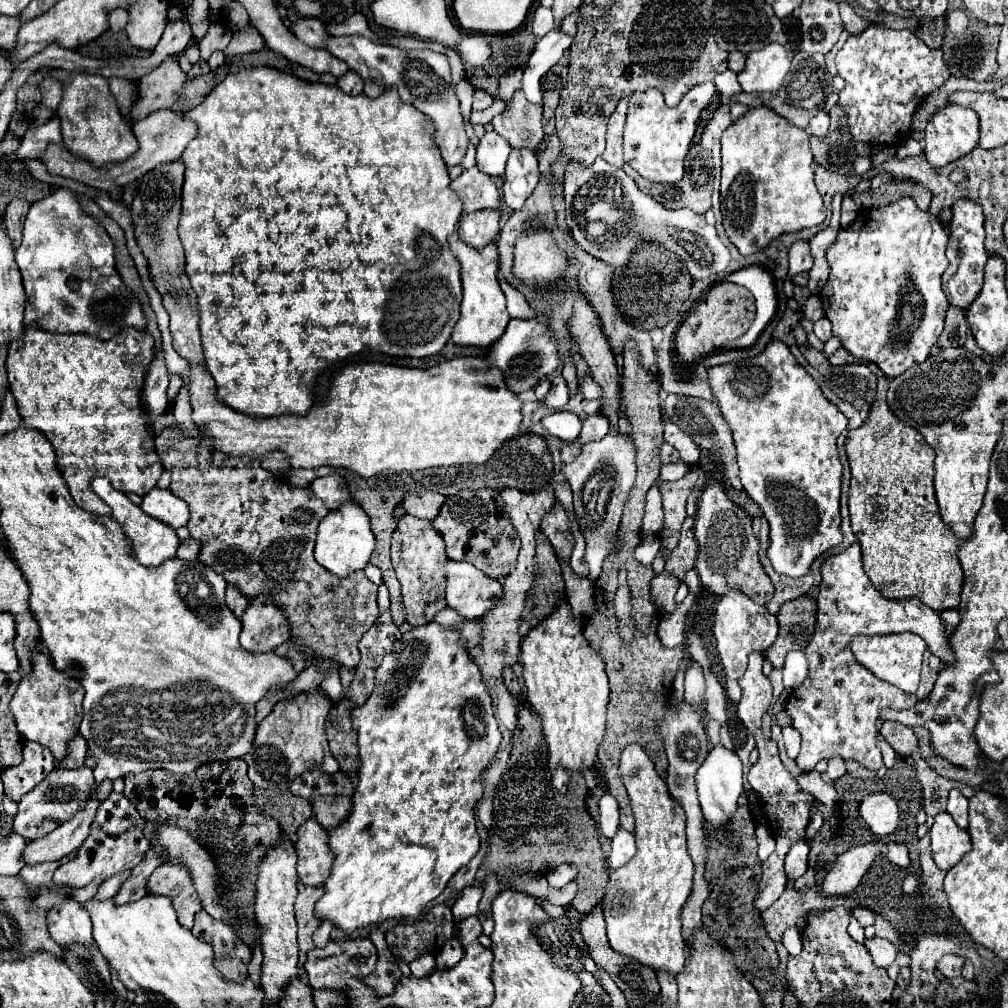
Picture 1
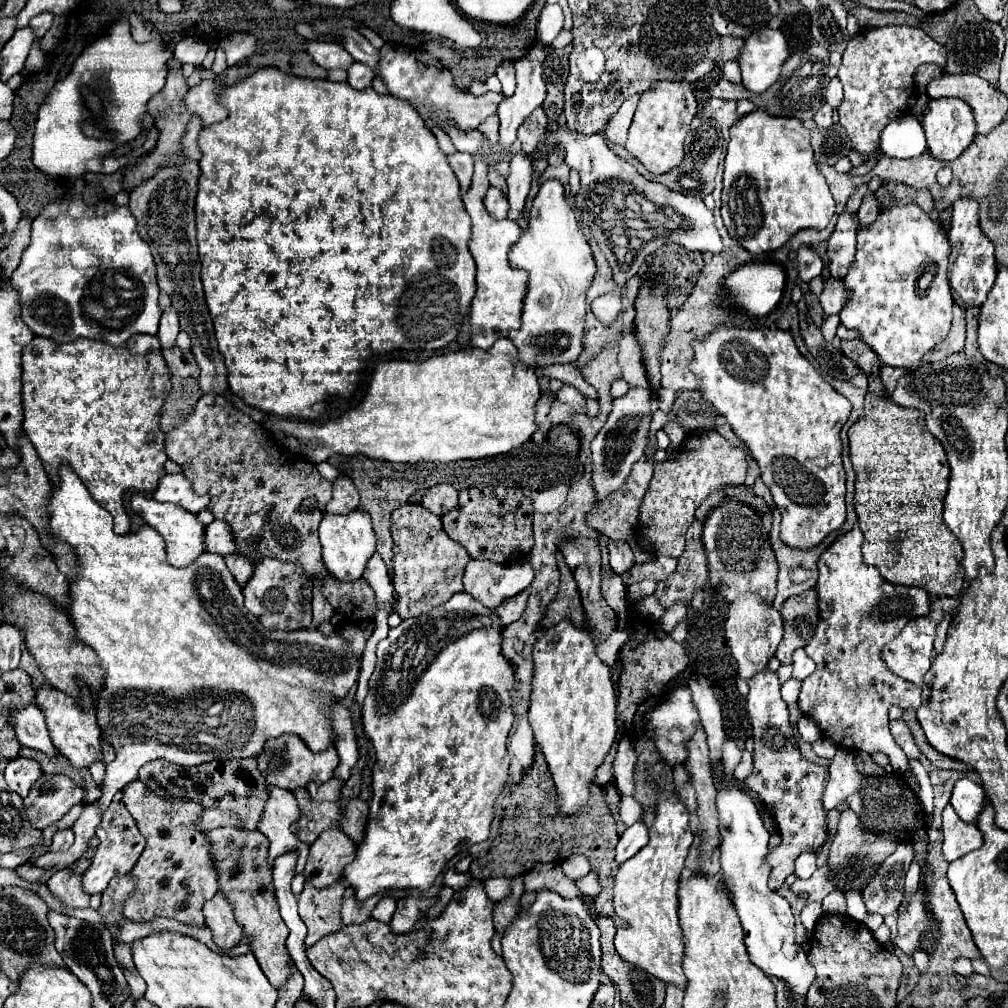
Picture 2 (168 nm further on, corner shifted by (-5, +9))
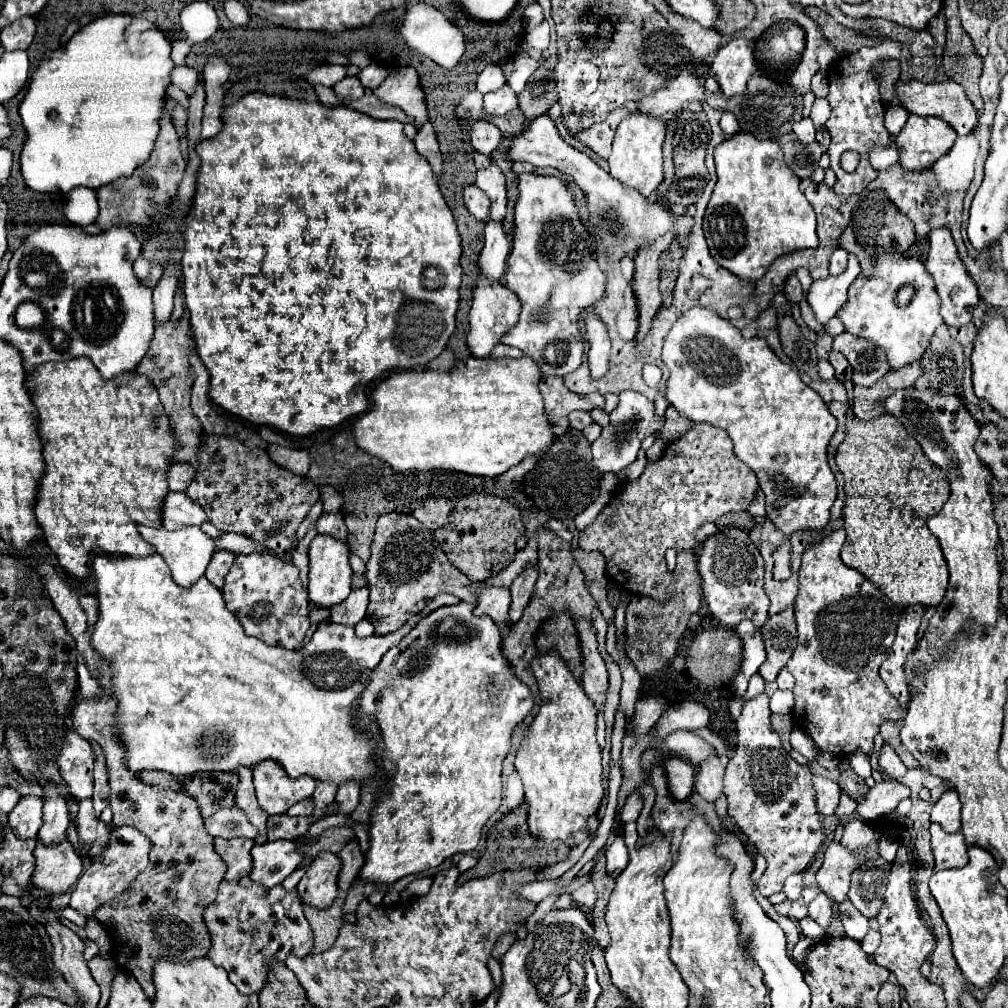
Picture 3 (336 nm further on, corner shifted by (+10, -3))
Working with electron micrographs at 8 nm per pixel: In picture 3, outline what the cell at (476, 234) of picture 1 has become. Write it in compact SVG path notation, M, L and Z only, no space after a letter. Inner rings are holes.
M476 184L464 188L464 202L466 202L466 208L470 210L470 214L476 220L480 220L480 222L488 220L488 216L490 216L490 200Z

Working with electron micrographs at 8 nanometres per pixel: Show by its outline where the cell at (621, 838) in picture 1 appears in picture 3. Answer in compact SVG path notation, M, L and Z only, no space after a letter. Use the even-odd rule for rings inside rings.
M616 836L616 840L606 848L606 872L608 876L616 878L628 864L628 848L622 840L622 836Z

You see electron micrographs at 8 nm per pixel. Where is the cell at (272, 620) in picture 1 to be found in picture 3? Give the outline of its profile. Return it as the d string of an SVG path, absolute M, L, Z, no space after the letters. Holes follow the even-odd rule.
M268 552L236 556L226 576L222 594L228 610L236 614L236 620L244 626L244 632L248 636L254 636L270 646L300 648L302 638L310 626L310 602L298 578L298 568L294 564L284 564Z

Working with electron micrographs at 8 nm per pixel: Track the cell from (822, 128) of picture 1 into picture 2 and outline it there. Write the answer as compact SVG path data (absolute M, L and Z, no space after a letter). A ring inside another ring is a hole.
M823 104L819 110L817 110L817 114L813 116L813 120L815 120L815 124L819 126L819 128L829 128L833 122L831 122L831 112L833 112L833 108L829 106L829 104Z

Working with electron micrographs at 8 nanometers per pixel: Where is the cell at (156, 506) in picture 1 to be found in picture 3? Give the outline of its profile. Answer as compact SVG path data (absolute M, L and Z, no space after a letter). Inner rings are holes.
M168 492L160 508L160 514L164 528L200 526L206 520L206 514L200 508L200 504L190 500L184 492Z

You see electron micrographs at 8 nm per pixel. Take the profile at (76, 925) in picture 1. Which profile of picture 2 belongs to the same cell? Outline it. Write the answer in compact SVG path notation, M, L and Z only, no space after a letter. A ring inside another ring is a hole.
M65 868L55 872L49 882L49 890L53 896L57 896L65 906L69 908L87 908L89 906L89 894L83 892L81 886L81 874Z

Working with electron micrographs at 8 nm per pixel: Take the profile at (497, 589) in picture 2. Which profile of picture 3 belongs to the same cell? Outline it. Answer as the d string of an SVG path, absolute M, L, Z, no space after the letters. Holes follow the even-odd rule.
M480 586L476 590L476 616L490 616L498 626L506 626L510 608L510 588L508 586Z

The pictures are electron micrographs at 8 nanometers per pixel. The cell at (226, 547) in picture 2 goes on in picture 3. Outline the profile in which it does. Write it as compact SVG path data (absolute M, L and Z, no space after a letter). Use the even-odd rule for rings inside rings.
M224 532L222 536L214 538L216 544L216 552L220 550L228 550L232 554L252 554L252 552L262 552L264 548L260 548L260 544L252 544L252 540L248 540L246 536L240 534L232 534L232 532Z

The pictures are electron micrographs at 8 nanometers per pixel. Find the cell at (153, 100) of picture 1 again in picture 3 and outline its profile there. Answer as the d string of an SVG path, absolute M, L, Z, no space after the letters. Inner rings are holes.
M162 104L160 128L162 130L156 140L156 148L154 148L152 156L148 158L148 162L144 162L140 168L136 168L130 178L114 180L112 184L104 184L102 188L96 190L98 204L100 204L100 214L98 214L96 224L102 230L108 230L112 226L126 226L136 234L136 220L148 220L148 216L152 216L152 208L156 208L156 204L164 204L164 200L170 200L172 196L176 196L178 186L184 176L186 162L180 154L178 134L176 134L176 128L172 124L166 104Z

